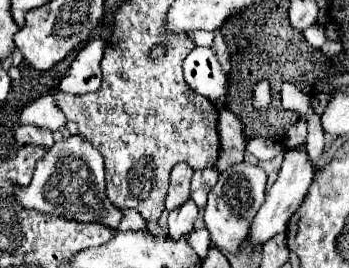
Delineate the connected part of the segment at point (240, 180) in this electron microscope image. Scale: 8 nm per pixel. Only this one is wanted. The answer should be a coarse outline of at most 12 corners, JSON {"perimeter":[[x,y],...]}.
{"perimeter":[[237,163],[209,191],[205,223],[237,251],[265,201],[267,175]]}

